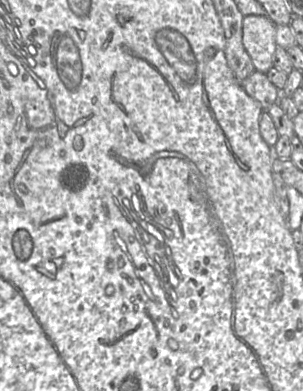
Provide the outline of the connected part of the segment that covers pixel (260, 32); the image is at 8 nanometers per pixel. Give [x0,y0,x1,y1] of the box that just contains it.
[243,16,277,74]

